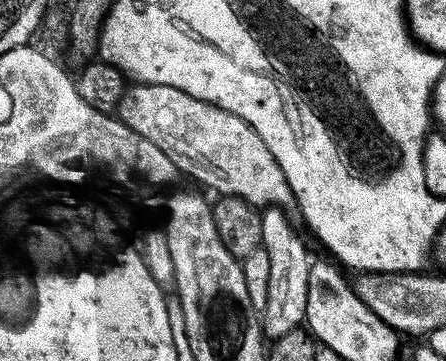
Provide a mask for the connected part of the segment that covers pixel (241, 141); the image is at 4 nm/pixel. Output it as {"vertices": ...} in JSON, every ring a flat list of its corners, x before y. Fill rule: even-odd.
{"vertices":[[135,83,124,92,119,100,117,116,124,121,137,135,149,139,153,147,161,147,165,155,169,155,172,163,179,168,180,174,192,177,204,185,204,190,212,189,215,195,224,197,240,197,245,203,256,207,282,207,281,205,295,205,295,196,285,179,285,171,273,159,273,151,265,147,261,135,245,119,237,119,233,111,225,111,221,107,211,105,208,101,193,99,193,95,185,95,185,91,177,91,177,87,164,85,149,85]]}

